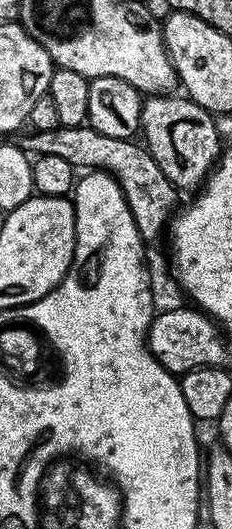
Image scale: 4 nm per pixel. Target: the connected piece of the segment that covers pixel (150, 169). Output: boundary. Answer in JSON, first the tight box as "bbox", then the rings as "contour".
{"bbox":[19,124,179,242],"contour":[[[88,124],[58,126],[56,130],[33,130],[25,139],[20,139],[19,145],[22,150],[34,155],[63,156],[63,160],[67,160],[67,164],[74,168],[104,170],[106,174],[113,175],[119,188],[123,188],[123,196],[131,212],[137,217],[137,227],[142,239],[147,242],[158,236],[163,228],[163,222],[158,217],[167,213],[176,196],[179,196],[178,189],[167,180],[153,156],[140,141],[103,136],[103,132],[95,132]]]}

